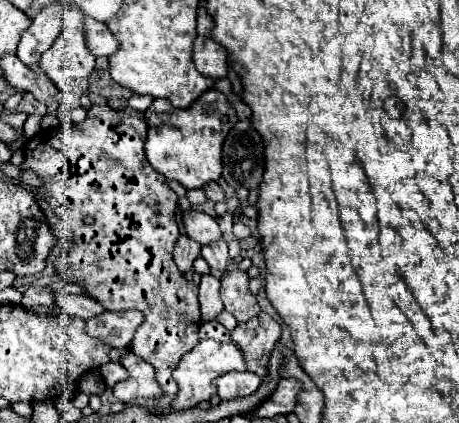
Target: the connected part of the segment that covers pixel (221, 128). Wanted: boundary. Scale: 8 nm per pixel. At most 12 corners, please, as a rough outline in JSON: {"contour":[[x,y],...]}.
{"contour":[[210,89],[190,109],[154,99],[146,157],[160,175],[200,189],[220,177],[238,121]]}

